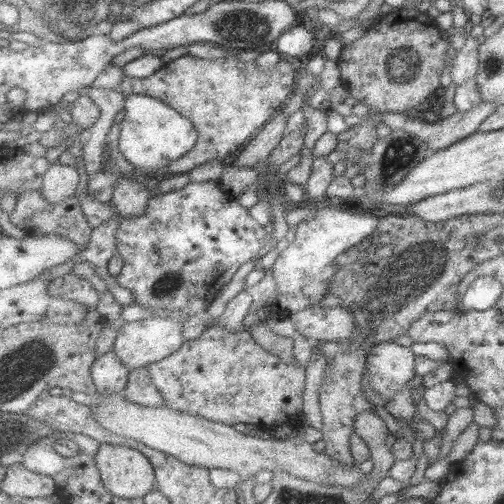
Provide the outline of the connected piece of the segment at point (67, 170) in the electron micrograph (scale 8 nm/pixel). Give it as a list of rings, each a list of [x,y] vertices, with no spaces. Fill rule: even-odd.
[[[58,161],[50,165],[44,176],[42,195],[53,204],[65,202],[77,192],[79,172],[75,167],[63,165]]]

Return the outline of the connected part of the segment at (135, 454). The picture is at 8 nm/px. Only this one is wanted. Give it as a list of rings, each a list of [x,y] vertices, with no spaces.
[[[106,442],[96,461],[105,487],[117,497],[144,499],[157,489],[156,468],[140,450]]]

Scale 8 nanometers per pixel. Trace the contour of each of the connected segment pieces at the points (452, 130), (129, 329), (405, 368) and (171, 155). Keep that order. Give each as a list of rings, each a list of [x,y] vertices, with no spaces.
[[[482,102],[479,106],[467,112],[455,112],[453,118],[447,118],[445,122],[431,124],[429,120],[411,120],[404,113],[386,112],[383,124],[391,131],[405,130],[419,138],[419,141],[429,145],[429,156],[450,148],[452,144],[459,142],[479,131],[483,122],[497,110],[496,102]]]
[[[151,317],[124,323],[119,328],[118,337],[114,344],[114,353],[132,371],[167,358],[179,350],[185,341],[187,340],[184,337],[184,323],[181,320],[171,317]]]
[[[383,341],[371,348],[367,357],[369,384],[382,399],[384,406],[413,380],[415,356],[411,346],[397,341]]]
[[[131,95],[126,97],[125,117],[120,123],[122,132],[120,135],[120,150],[128,158],[128,162],[134,164],[143,173],[153,174],[157,170],[167,170],[168,166],[185,154],[193,151],[197,145],[199,134],[194,122],[180,111],[171,108],[169,104],[158,98],[147,95]]]

